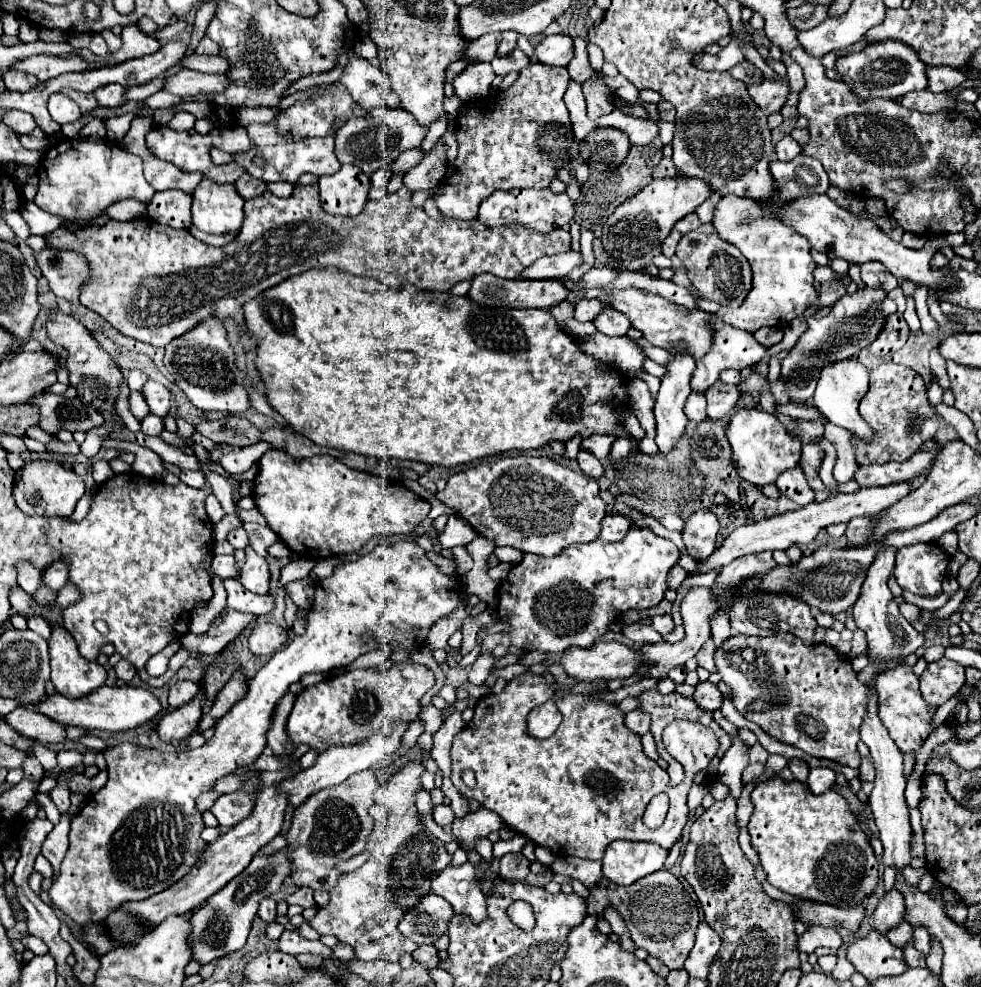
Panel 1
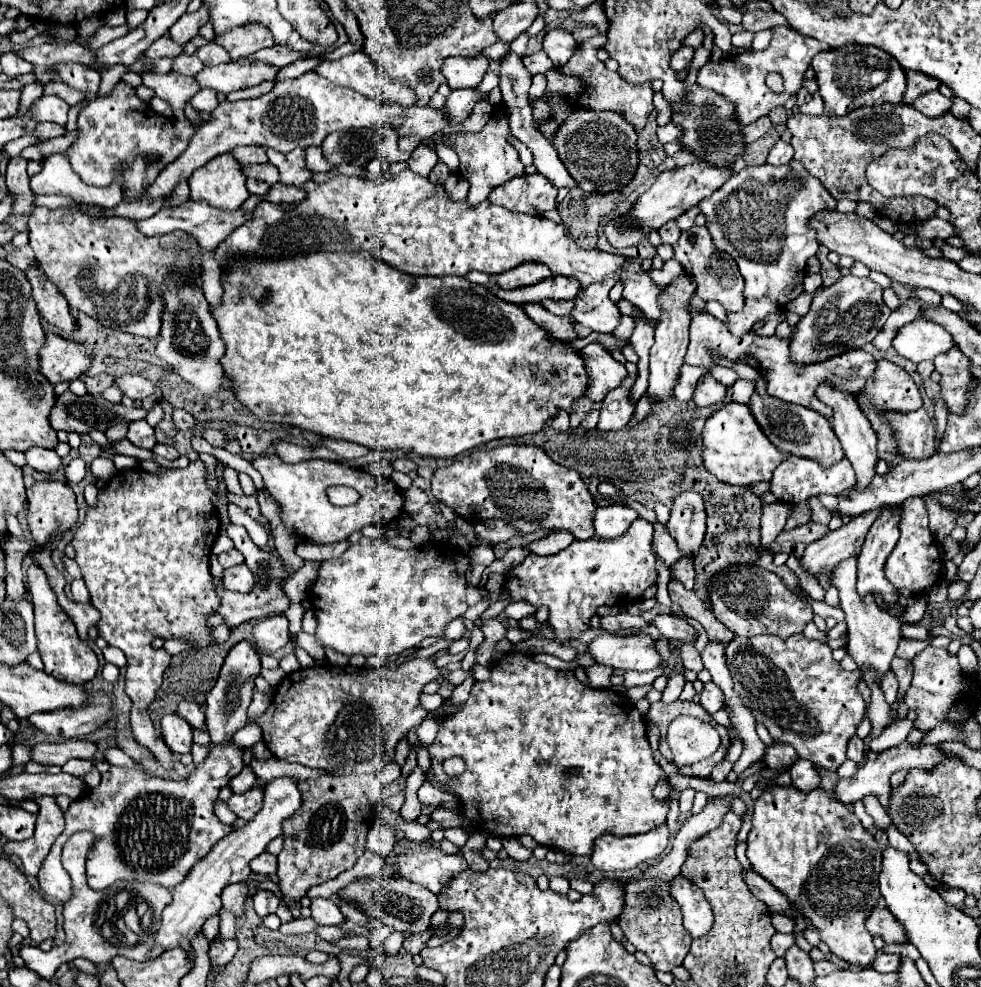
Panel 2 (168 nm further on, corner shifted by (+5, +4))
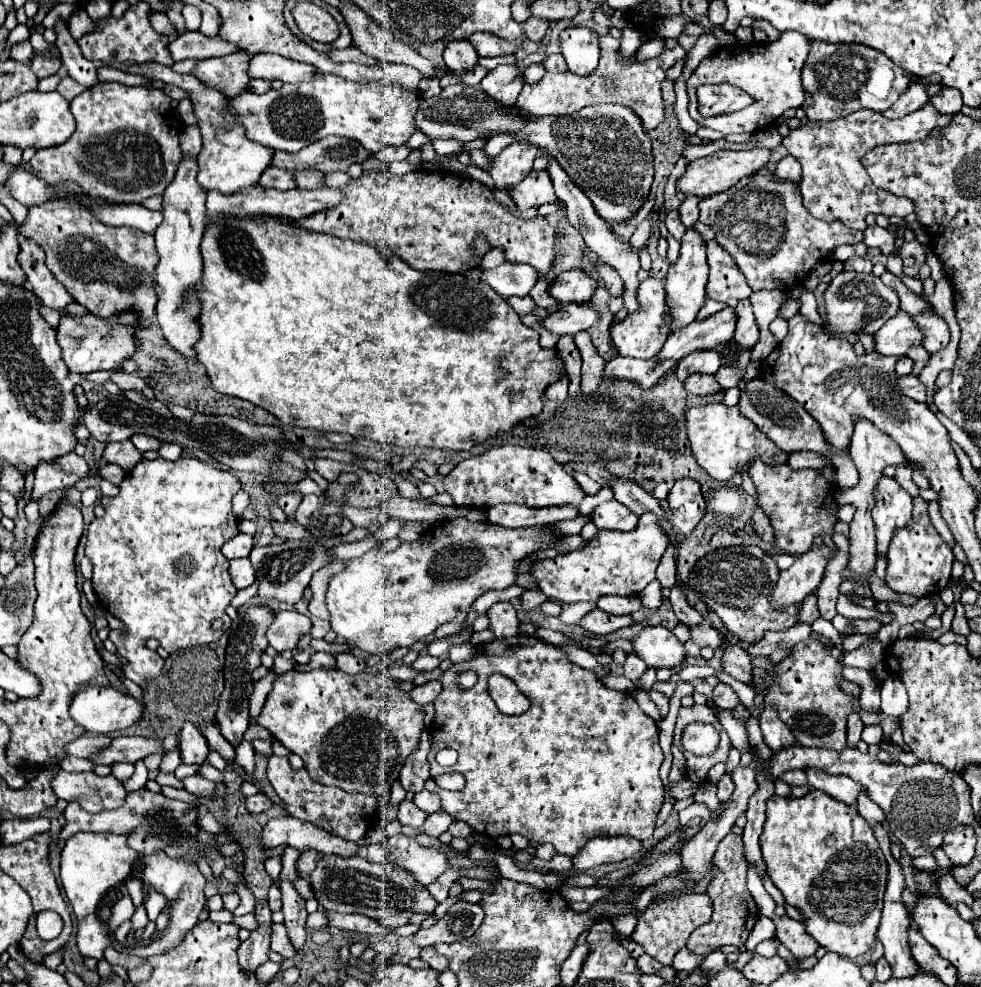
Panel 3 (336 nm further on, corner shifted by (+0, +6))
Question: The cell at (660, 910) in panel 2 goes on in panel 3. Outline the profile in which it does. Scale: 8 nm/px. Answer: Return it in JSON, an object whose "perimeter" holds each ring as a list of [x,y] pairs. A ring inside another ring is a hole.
{"perimeter":[[[679,896],[679,898],[671,898],[671,900],[657,900],[655,904],[651,904],[641,916],[639,916],[639,924],[635,928],[635,932],[631,934],[631,938],[641,944],[645,948],[645,952],[649,956],[653,956],[657,962],[661,964],[671,964],[673,956],[677,954],[677,950],[681,950],[689,938],[689,934],[709,922],[713,912],[713,902],[709,896]]]}

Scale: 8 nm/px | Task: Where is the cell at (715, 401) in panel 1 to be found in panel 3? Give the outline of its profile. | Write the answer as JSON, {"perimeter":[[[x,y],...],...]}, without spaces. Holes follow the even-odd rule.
{"perimeter":[[[693,374],[683,384],[685,384],[685,390],[693,396],[707,396],[707,394],[715,394],[721,390],[717,380],[707,374]]]}

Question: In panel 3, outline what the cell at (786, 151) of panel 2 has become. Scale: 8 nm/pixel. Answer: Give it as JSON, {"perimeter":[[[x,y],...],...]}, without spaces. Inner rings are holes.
{"perimeter":[[[785,156],[785,158],[777,164],[775,176],[781,178],[781,180],[799,184],[799,182],[801,182],[801,164],[797,164],[797,160],[795,160],[793,156]]]}

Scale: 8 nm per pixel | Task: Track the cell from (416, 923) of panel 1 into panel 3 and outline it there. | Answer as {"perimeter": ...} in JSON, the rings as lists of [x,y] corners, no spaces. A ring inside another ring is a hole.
{"perimeter":[[[325,854],[317,862],[317,868],[311,872],[309,884],[313,888],[313,896],[319,902],[319,906],[341,914],[381,912],[381,914],[371,914],[369,918],[385,918],[393,914],[411,916],[415,912],[433,914],[437,906],[437,900],[429,894],[429,890],[425,890],[425,886],[417,886],[417,882],[413,882],[413,876],[405,868],[397,864],[369,862],[361,856],[343,858],[337,854]]]}

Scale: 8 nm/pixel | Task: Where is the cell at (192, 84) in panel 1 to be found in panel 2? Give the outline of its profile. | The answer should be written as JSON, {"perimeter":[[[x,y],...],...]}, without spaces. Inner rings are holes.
{"perimeter":[[[230,62],[218,66],[204,66],[194,80],[200,88],[212,88],[220,94],[230,94],[234,90],[252,88],[264,80],[274,80],[278,68],[268,64],[248,64],[248,62]]]}

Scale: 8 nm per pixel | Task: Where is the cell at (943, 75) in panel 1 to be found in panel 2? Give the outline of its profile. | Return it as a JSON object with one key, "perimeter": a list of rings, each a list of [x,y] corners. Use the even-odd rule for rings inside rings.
{"perimeter":[[[910,70],[908,72],[908,92],[904,94],[904,104],[912,104],[912,100],[916,100],[916,96],[930,92],[930,90],[938,90],[940,88],[940,80],[932,78],[932,76],[924,76],[922,72]]]}

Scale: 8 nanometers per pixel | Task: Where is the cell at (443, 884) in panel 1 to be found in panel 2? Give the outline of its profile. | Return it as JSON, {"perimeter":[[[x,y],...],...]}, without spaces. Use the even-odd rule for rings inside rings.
{"perimeter":[[[404,838],[394,846],[386,864],[398,864],[398,874],[406,880],[426,886],[430,892],[440,894],[462,870],[468,868],[464,856],[446,854],[440,848],[426,848],[406,842]]]}

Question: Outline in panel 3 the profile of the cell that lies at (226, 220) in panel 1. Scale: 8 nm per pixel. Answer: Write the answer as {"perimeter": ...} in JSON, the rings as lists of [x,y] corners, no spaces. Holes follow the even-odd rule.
{"perimeter":[[[149,62],[145,66],[117,66],[117,68],[131,72],[131,74],[143,74],[153,80],[163,80],[165,84],[179,86],[187,94],[191,94],[189,98],[193,100],[193,112],[197,116],[197,124],[199,124],[201,136],[203,136],[203,148],[197,156],[197,162],[199,162],[197,182],[201,184],[203,190],[219,190],[223,194],[233,194],[253,182],[259,182],[259,176],[271,166],[273,150],[269,150],[261,144],[255,144],[245,136],[245,126],[229,110],[231,100],[227,96],[223,96],[219,90],[205,86],[199,78],[195,78],[191,74],[177,74],[169,66],[161,66],[161,64],[153,64],[153,62]]]}

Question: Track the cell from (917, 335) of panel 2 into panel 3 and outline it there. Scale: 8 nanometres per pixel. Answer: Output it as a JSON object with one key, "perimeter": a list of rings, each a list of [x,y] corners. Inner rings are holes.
{"perimeter":[[[897,312],[893,318],[889,318],[877,334],[873,334],[875,352],[883,356],[905,356],[911,342],[921,344],[921,330],[915,326],[915,322],[905,314]]]}

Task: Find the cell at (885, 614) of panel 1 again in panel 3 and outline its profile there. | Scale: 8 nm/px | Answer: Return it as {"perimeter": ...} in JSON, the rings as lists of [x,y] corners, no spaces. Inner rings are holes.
{"perimeter":[[[881,476],[873,492],[873,520],[877,528],[877,552],[887,554],[891,536],[911,518],[911,496],[891,476]]]}

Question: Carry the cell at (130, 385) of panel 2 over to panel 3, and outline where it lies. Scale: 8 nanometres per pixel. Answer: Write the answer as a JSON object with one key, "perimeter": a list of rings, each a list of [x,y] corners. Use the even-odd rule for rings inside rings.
{"perimeter":[[[123,370],[113,372],[113,374],[111,374],[111,380],[113,380],[119,388],[123,388],[123,390],[135,390],[135,392],[141,392],[141,390],[145,388],[143,378],[139,378],[137,374],[127,374],[127,372],[123,372]]]}

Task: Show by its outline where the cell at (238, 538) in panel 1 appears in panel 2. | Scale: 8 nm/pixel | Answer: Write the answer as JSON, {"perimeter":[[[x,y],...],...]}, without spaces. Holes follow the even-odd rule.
{"perimeter":[[[222,524],[222,532],[232,538],[234,542],[234,547],[243,554],[245,557],[245,563],[250,566],[250,570],[256,574],[256,584],[252,588],[252,592],[248,594],[236,594],[236,592],[230,592],[223,588],[223,583],[220,578],[214,578],[214,584],[216,586],[216,592],[220,596],[220,608],[218,608],[218,614],[224,618],[224,624],[232,630],[236,628],[238,624],[246,622],[246,620],[260,620],[260,618],[266,618],[268,614],[284,614],[290,606],[290,600],[284,596],[282,588],[280,588],[280,580],[284,580],[288,576],[288,572],[284,570],[284,564],[282,560],[278,560],[278,556],[274,552],[266,552],[266,550],[260,550],[248,536],[246,528],[244,526],[238,526],[238,524]]]}

